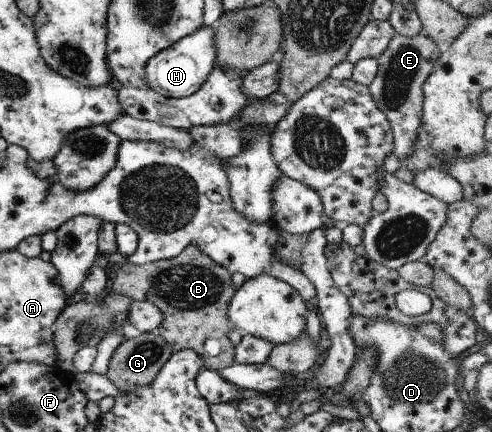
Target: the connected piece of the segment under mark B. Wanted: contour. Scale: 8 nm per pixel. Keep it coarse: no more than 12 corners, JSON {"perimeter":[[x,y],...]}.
{"perimeter":[[194,244],[125,263],[110,290],[150,301],[172,353],[236,364],[227,333],[236,291]]}

